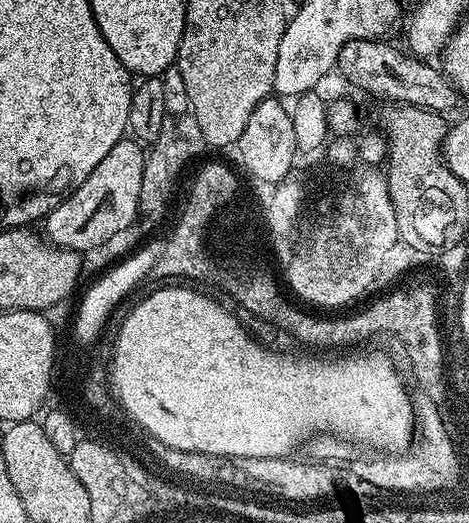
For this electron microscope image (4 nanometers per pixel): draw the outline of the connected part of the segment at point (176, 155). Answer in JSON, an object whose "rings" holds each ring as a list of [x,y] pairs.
{"rings":[[[170,68],[160,75],[163,84],[163,108],[166,110],[163,116],[163,128],[159,131],[159,140],[155,140],[148,147],[145,155],[145,167],[143,168],[143,185],[139,187],[139,215],[140,225],[153,226],[156,222],[161,222],[165,218],[165,213],[169,210],[169,205],[173,202],[173,193],[177,190],[177,177],[185,170],[185,165],[192,158],[197,158],[201,153],[207,150],[202,129],[199,128],[198,121],[192,115],[189,109],[186,85],[183,84],[183,78],[176,68]]]}

